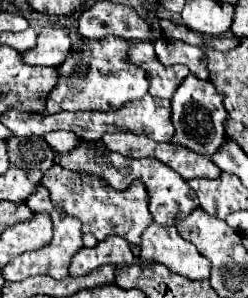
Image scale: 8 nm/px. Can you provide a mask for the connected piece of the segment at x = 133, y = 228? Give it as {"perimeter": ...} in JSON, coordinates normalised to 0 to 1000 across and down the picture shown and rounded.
{"perimeter":[[[222,554],[206,581],[181,581],[165,594],[165,621],[198,634],[214,688],[278,715],[278,728],[319,735],[335,748],[335,782],[375,782],[399,809],[440,789],[488,789],[520,815],[560,815],[569,782],[617,748],[617,721],[601,715],[601,695],[593,695],[601,688],[593,641],[569,621],[569,607],[536,607],[520,634],[496,634],[496,641],[472,641],[448,621],[423,621],[407,594],[359,594],[359,621],[310,621],[310,574]]]}

